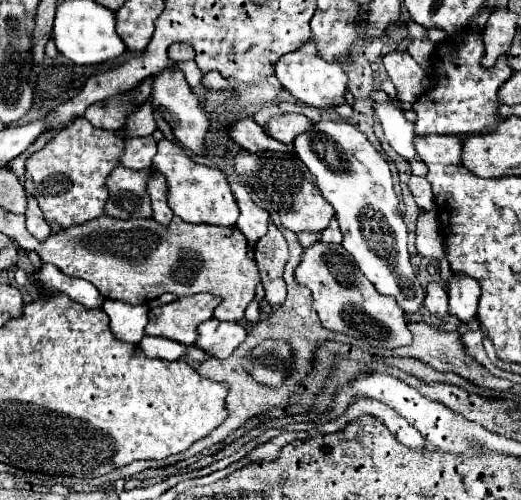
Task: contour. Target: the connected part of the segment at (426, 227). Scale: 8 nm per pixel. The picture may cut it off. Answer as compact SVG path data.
M425 211L419 215L415 245L421 257L435 261L443 259L445 249L443 249L443 233L441 233L437 211Z

